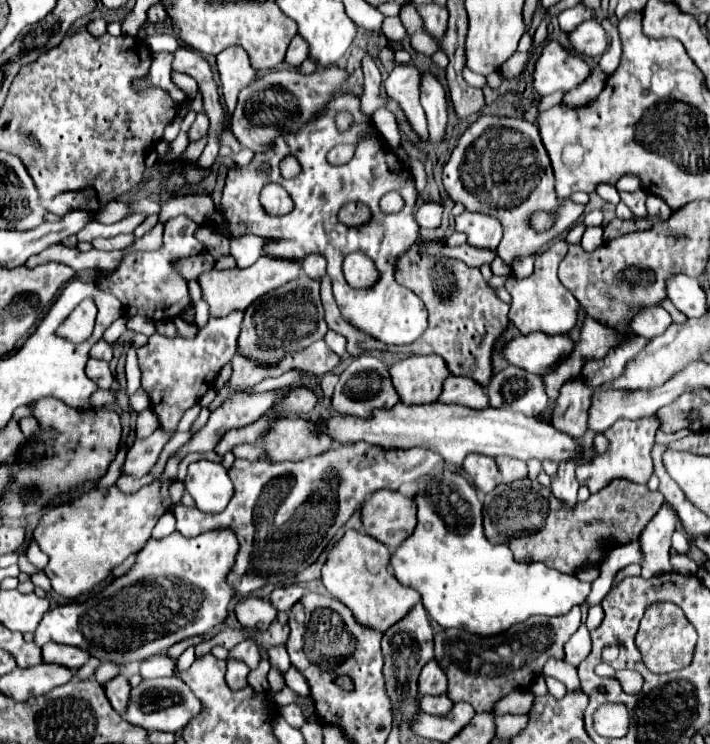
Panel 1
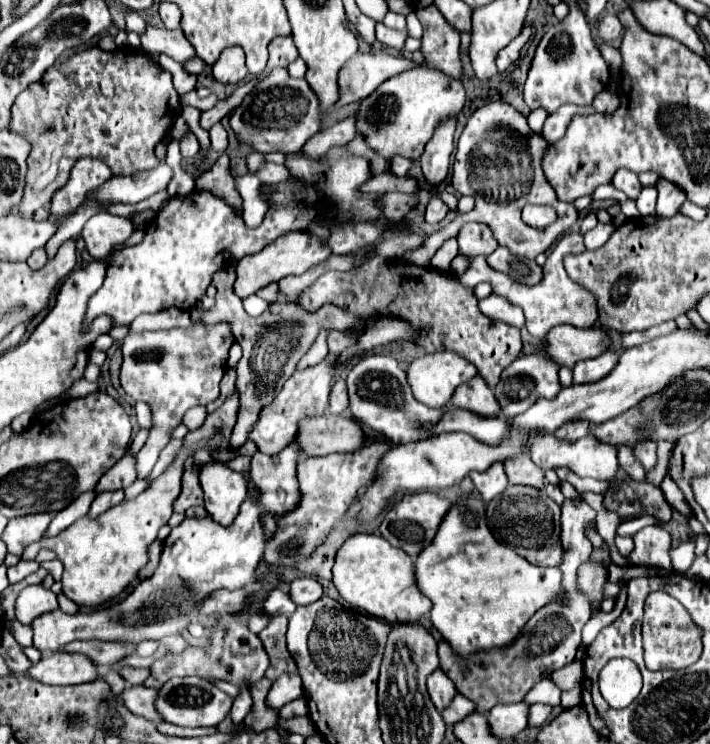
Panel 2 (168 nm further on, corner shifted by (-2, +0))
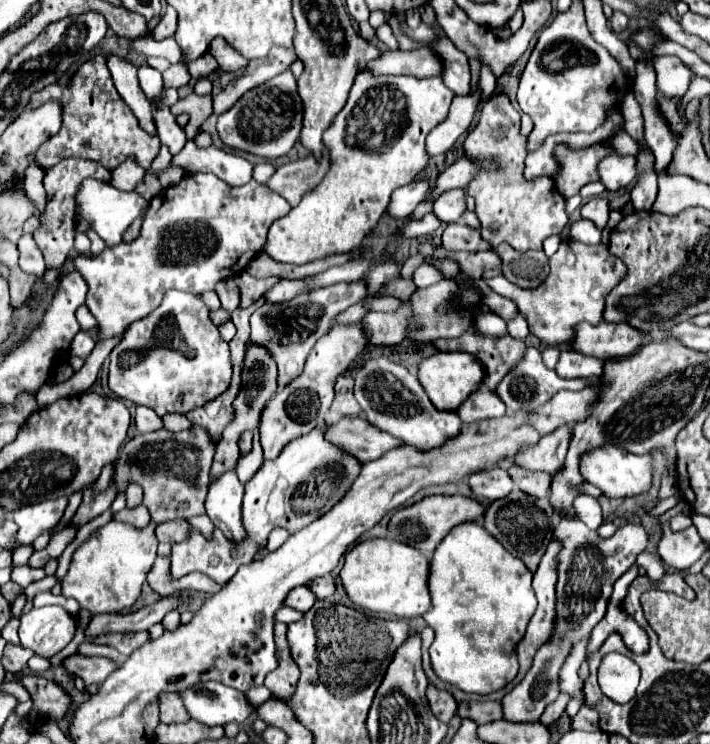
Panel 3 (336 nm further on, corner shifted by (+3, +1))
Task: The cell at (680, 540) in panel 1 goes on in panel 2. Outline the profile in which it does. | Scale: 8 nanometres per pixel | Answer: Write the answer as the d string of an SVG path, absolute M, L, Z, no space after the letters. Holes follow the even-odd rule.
M642 515L642 517L632 519L622 523L616 531L616 535L621 537L632 537L640 529L647 525L662 524L662 522L651 515Z

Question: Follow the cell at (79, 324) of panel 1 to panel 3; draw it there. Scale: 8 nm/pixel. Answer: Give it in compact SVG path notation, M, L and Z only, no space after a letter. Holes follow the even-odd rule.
M198 172L194 176L184 176L176 186L162 190L150 200L144 224L136 240L110 246L98 256L72 258L74 268L80 270L84 280L88 282L86 304L98 322L102 340L120 336L128 328L128 324L148 316L154 308L160 306L164 294L170 288L202 294L206 290L214 290L220 280L232 276L234 266L236 272L244 270L266 244L268 228L272 226L272 222L286 216L288 212L290 204L280 194L272 192L266 184L260 184L256 180L248 182L246 186L234 188L210 172Z

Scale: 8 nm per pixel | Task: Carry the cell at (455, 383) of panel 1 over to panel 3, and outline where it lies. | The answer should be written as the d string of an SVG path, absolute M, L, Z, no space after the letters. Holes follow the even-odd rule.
M482 384L458 410L460 418L466 424L472 424L476 420L488 420L488 418L498 418L506 414L504 402L492 392L486 384Z

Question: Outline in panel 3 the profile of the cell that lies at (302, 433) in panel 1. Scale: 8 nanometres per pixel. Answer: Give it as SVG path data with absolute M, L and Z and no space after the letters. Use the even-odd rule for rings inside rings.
M350 416L340 418L334 424L328 424L326 436L330 442L342 446L346 452L356 456L360 462L376 460L384 452L404 444L404 440L396 440L392 434L368 424L368 420Z

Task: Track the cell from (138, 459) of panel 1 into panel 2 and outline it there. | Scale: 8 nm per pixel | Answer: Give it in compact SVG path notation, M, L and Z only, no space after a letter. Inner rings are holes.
M127 451L125 457L121 457L121 461L117 461L117 465L113 465L113 469L105 473L105 477L101 477L101 481L97 483L97 491L101 493L127 489L135 479L137 479L137 457L131 451Z

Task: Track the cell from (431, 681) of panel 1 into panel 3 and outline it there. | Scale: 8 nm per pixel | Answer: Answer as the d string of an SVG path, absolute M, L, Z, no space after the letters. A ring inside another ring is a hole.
M430 684L428 690L426 690L426 698L428 698L428 706L430 706L432 714L434 714L438 720L442 720L444 724L448 724L448 722L456 716L458 704L456 704L456 700L454 700L454 696L452 696L450 692L446 692L446 690L436 690L436 688Z

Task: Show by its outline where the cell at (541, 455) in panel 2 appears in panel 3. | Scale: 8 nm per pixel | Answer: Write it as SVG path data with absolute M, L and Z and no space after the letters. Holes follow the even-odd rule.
M602 446L582 456L580 472L584 480L598 486L606 498L632 498L642 492L648 492L652 486L652 456L636 456L618 446Z

